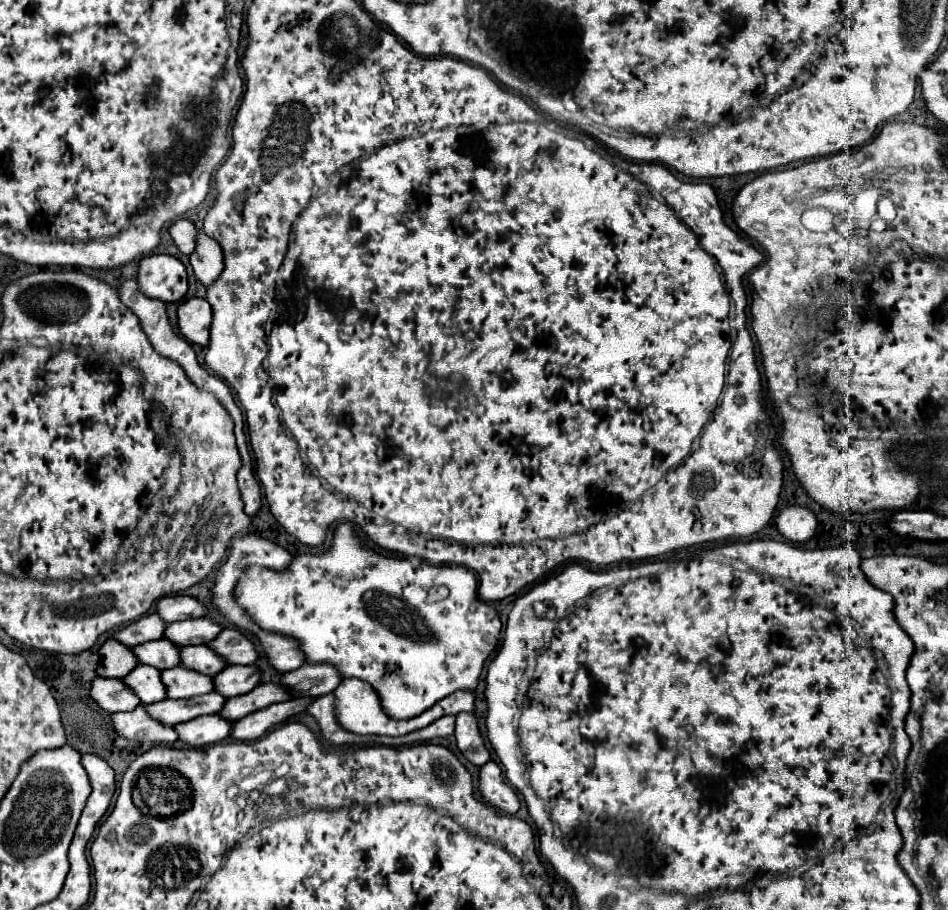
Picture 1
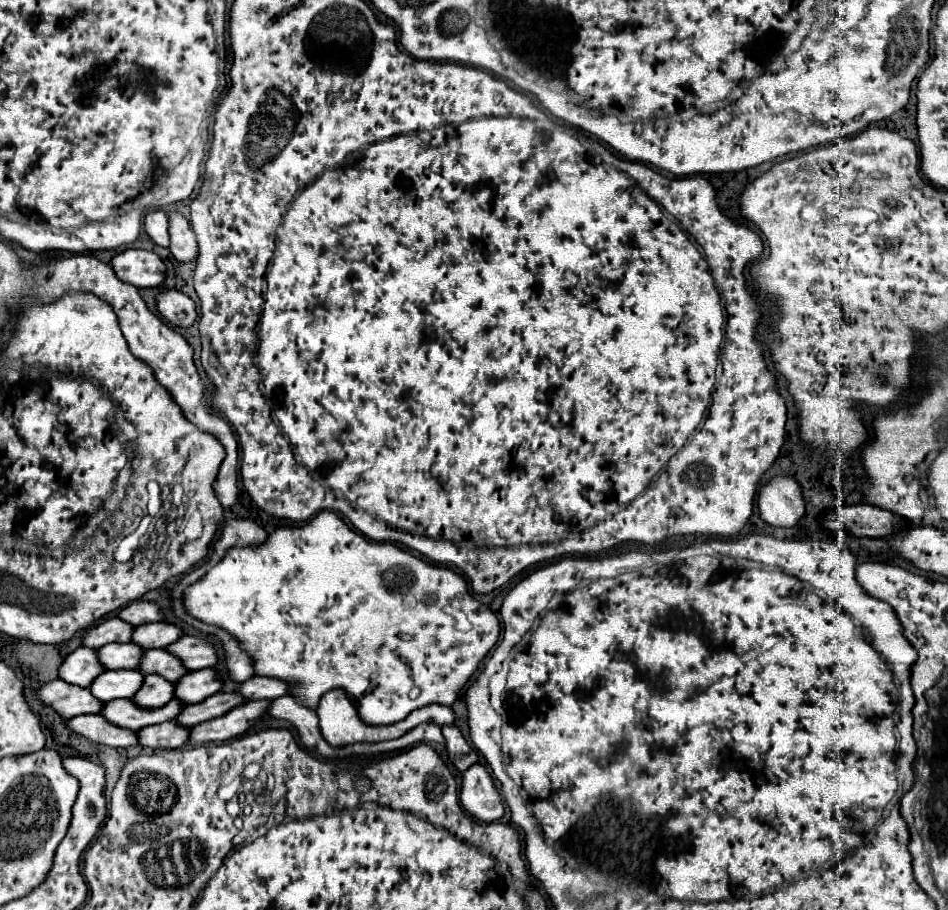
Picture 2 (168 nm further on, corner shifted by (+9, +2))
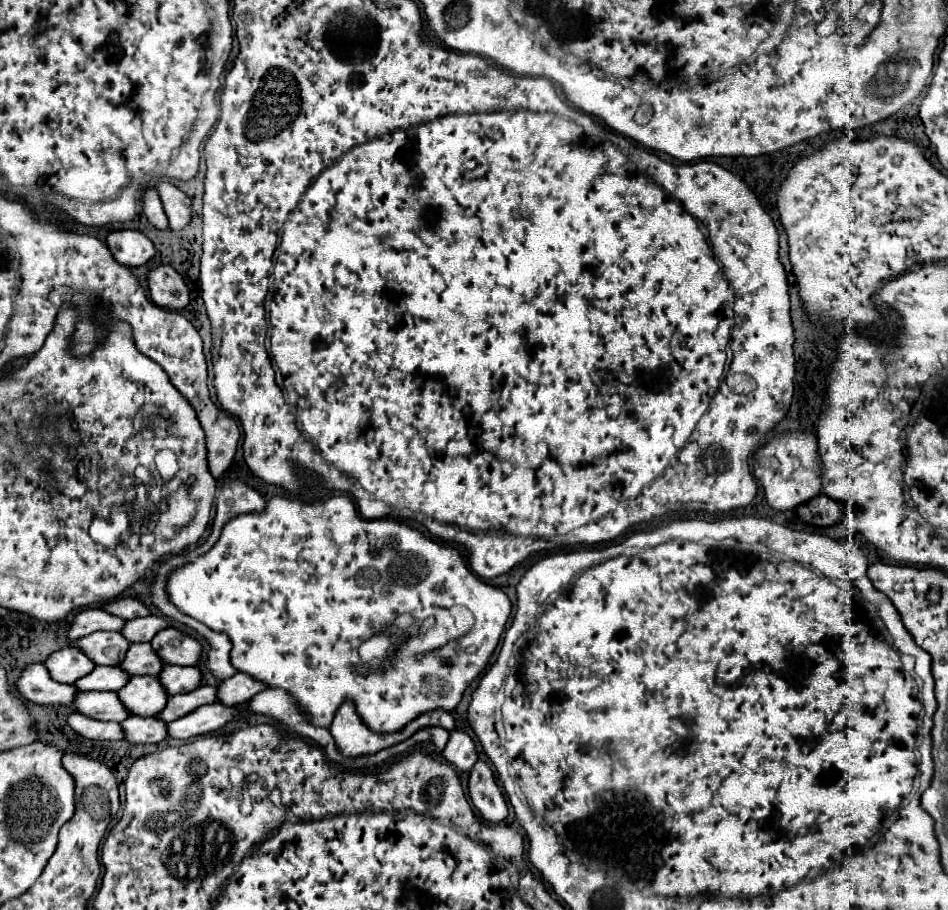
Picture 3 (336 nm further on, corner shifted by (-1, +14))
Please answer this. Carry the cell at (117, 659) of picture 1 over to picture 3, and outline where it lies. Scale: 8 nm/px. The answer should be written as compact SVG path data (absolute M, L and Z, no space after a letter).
M66 647L52 653L52 657L46 661L46 667L56 681L76 683L78 679L86 677L96 667L96 663L92 663L92 659L86 657L78 647Z

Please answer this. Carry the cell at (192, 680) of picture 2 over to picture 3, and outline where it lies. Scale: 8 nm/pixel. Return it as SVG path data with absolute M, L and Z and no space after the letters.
M164 665L162 673L158 675L168 695L190 693L192 689L200 687L202 673L198 667L178 667L178 665Z

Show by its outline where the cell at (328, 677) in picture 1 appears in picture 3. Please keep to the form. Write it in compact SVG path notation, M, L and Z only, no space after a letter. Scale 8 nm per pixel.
M236 673L234 677L224 679L224 683L218 689L220 689L220 697L218 697L220 703L240 705L250 701L262 689L266 689L266 685L254 677L248 677L246 673Z

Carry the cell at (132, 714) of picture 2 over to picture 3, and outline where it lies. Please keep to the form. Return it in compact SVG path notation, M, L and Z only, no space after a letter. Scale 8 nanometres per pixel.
M84 691L80 693L80 697L76 699L76 705L72 705L74 709L80 709L82 713L86 713L88 717L100 719L100 721L124 721L128 719L132 713L124 707L124 703L120 701L118 693L112 691Z

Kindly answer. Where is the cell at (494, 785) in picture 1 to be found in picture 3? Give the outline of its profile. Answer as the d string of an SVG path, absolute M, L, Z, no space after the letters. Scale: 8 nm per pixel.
M478 759L470 771L468 791L474 807L486 821L500 823L508 815L508 803L496 783L496 777L486 761Z

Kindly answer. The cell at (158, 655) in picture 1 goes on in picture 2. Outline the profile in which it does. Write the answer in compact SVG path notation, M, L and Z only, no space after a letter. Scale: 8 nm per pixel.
M110 643L102 645L98 651L98 661L106 671L112 669L136 669L142 659L142 647L134 643Z

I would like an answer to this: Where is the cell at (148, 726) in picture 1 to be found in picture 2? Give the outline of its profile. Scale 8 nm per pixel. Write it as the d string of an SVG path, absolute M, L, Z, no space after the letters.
M94 713L94 715L78 715L74 719L68 719L66 727L70 731L90 739L92 743L100 743L100 745L108 745L108 747L138 745L138 737L136 737L134 731L120 729L120 727L108 723L98 713Z

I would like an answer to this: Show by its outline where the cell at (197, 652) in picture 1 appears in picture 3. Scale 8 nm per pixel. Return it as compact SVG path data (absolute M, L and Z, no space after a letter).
M136 643L130 645L120 667L126 669L130 675L156 675L164 669L164 661L150 643Z

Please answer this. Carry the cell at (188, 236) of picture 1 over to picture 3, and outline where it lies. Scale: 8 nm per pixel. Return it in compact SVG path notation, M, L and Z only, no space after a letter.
M148 189L144 193L144 213L156 229L168 229L168 217L162 209L162 201L156 189Z

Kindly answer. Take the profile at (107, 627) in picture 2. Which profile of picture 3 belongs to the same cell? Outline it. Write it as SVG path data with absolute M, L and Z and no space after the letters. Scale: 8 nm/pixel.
M92 607L92 609L84 609L76 615L70 631L68 631L68 637L72 641L76 639L82 639L86 637L88 633L96 633L96 631L118 631L120 632L124 627L124 619L122 617L116 617L112 613L106 613L104 609L100 607Z

